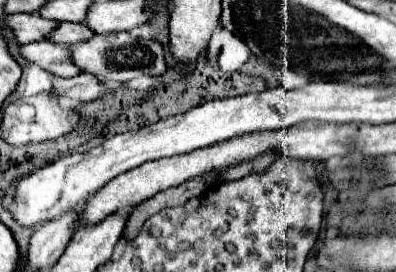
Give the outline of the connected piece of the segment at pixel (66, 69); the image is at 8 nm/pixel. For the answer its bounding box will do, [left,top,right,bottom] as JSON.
[19,40,77,76]

